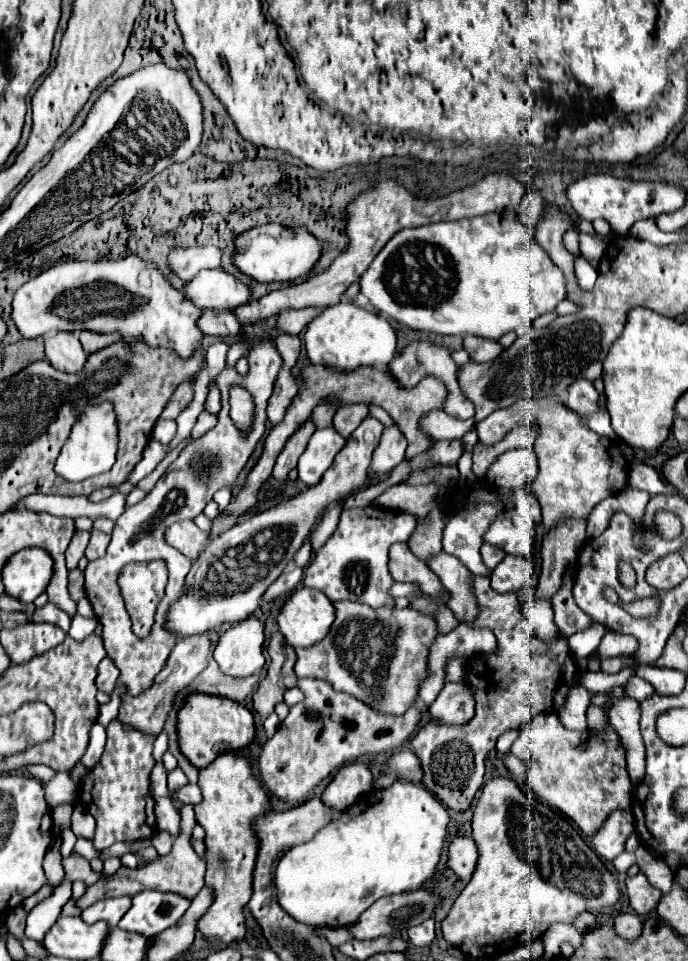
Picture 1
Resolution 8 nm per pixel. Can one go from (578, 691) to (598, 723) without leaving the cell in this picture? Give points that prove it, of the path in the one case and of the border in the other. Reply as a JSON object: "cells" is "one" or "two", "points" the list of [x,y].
{"cells":"two","points":[[588,729],[586,710],[590,706]]}

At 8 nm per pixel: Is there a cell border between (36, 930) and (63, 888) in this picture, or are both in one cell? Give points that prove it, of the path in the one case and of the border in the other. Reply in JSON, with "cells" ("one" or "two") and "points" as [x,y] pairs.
{"cells":"one","points":[[49,909]]}

